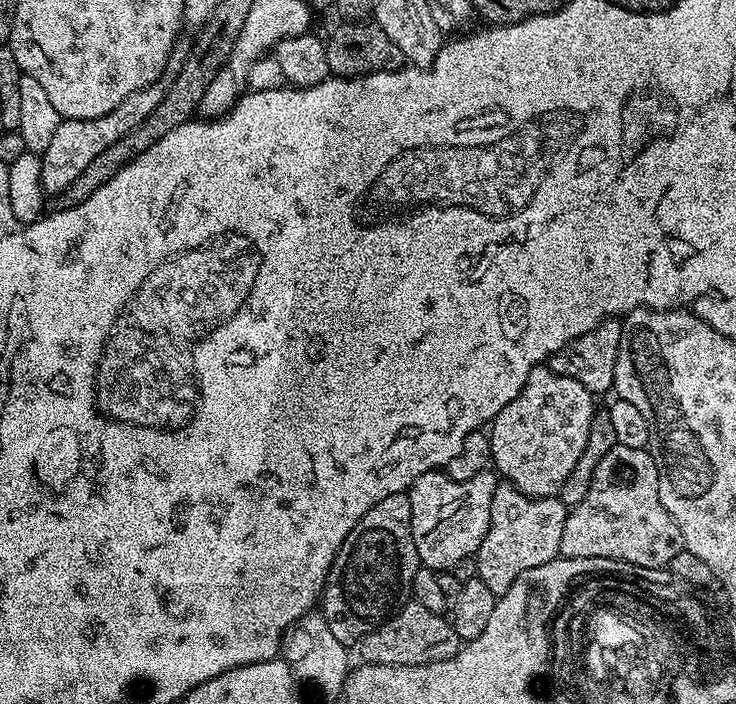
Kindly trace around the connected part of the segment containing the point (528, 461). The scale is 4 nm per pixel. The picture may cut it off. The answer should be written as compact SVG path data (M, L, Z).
M547 366L535 368L518 398L502 406L490 425L495 471L527 496L559 497L566 478L586 450L592 417L598 411L592 401L593 392L581 382L552 373Z

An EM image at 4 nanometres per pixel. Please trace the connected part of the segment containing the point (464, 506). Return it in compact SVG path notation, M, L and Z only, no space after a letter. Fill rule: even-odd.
M437 470L422 474L412 483L407 494L410 498L410 518L414 546L418 546L421 565L434 569L437 574L450 570L462 562L462 558L475 556L486 530L490 530L490 504L494 502L494 490L498 483L495 471L474 474L466 482L450 478L447 471Z

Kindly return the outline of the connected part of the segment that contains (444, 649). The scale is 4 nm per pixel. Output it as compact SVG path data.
M405 602L372 632L367 632L359 641L358 649L363 659L370 664L386 666L414 666L448 660L460 653L462 642L447 615L426 610L426 606Z

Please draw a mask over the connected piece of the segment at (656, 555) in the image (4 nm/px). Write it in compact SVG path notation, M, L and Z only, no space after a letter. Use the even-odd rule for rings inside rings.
M615 444L606 454L602 454L602 462L594 470L594 478L590 482L590 490L582 502L571 509L566 518L566 527L562 530L562 546L560 556L574 558L610 558L621 560L634 566L642 566L653 570L664 570L669 567L674 554L685 551L682 530L678 530L678 522L670 518L666 506L658 498L658 470L648 448L631 448Z

